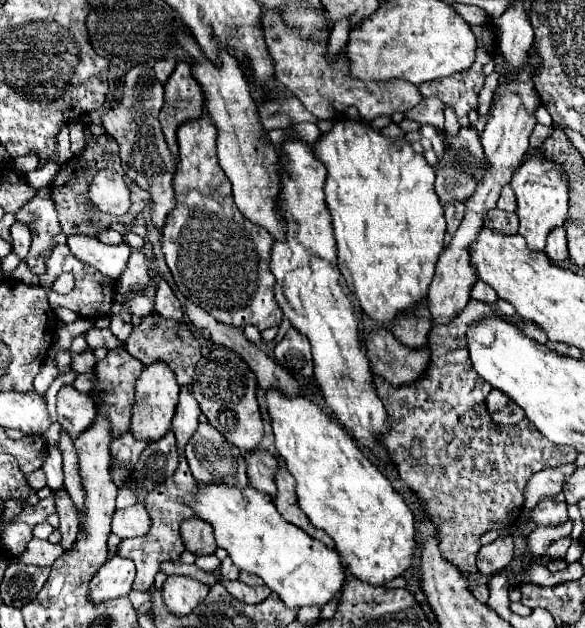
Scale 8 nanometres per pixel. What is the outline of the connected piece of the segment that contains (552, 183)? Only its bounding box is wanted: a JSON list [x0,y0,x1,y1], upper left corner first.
[510,155,568,251]

